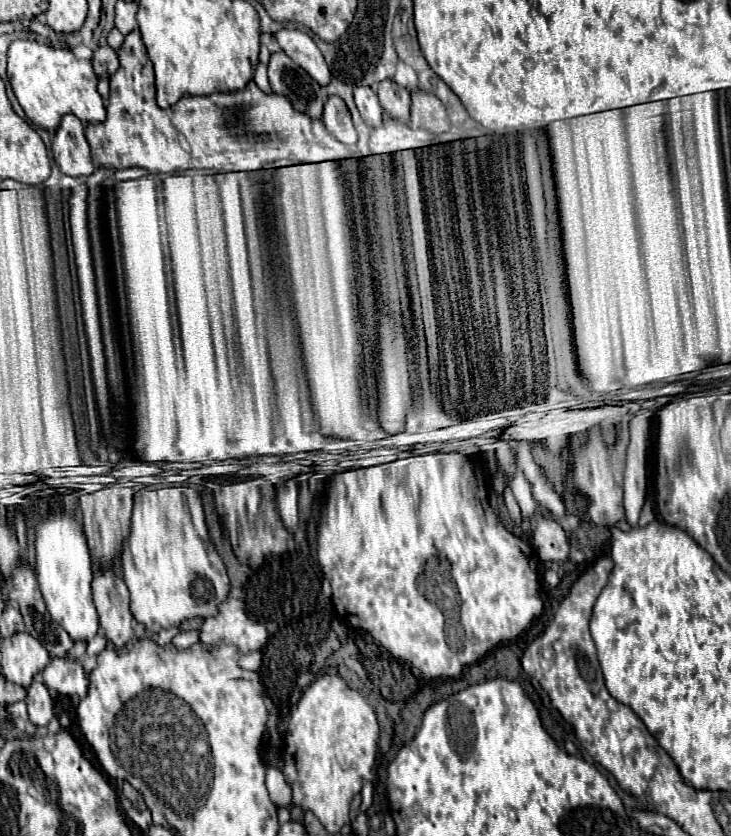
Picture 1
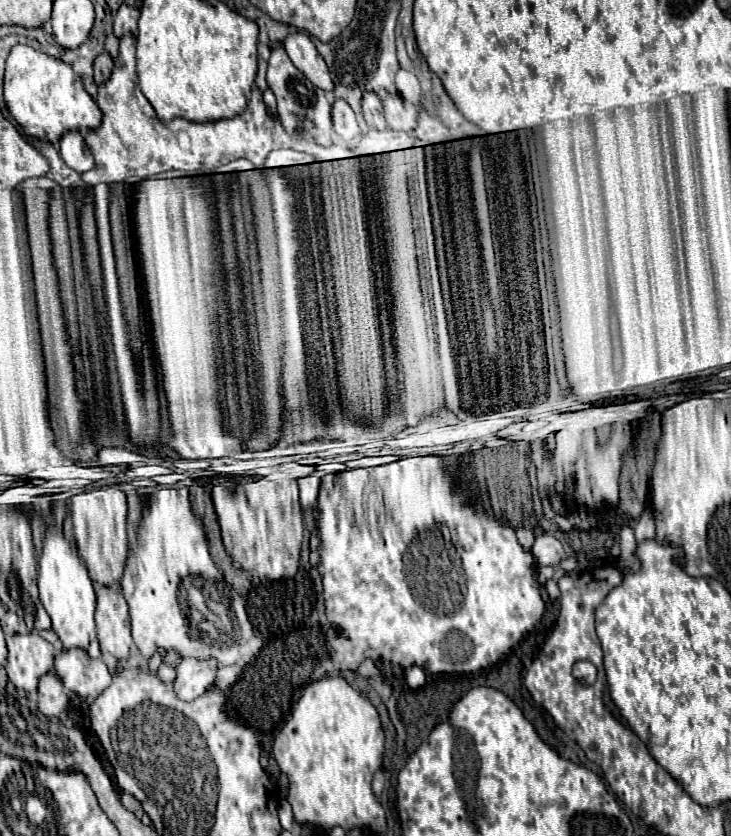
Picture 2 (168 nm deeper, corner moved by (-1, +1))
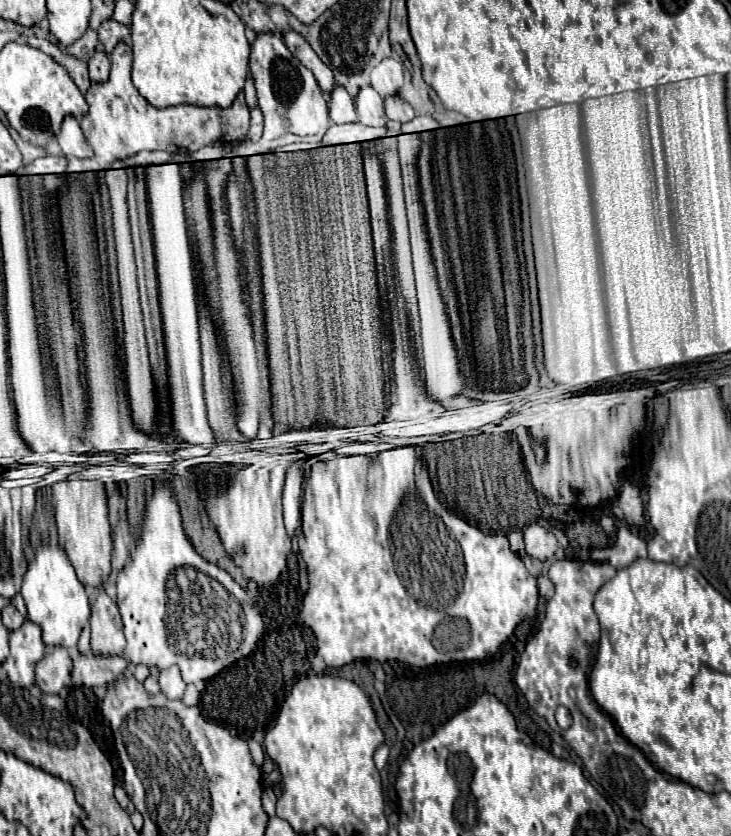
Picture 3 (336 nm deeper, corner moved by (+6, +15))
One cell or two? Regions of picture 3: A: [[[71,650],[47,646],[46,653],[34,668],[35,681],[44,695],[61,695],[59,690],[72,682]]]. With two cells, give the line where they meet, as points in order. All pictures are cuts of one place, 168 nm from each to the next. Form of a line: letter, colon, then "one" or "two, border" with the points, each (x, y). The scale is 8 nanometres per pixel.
A: one

